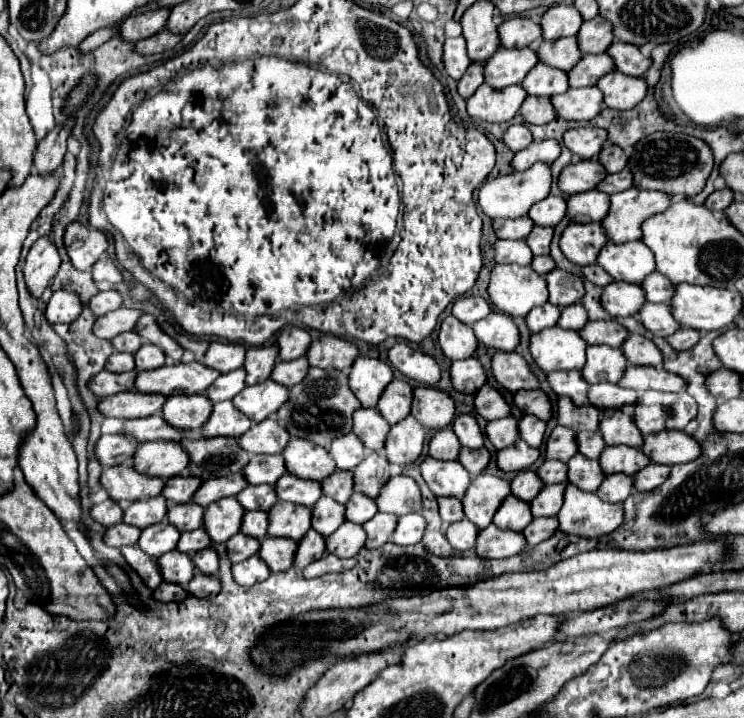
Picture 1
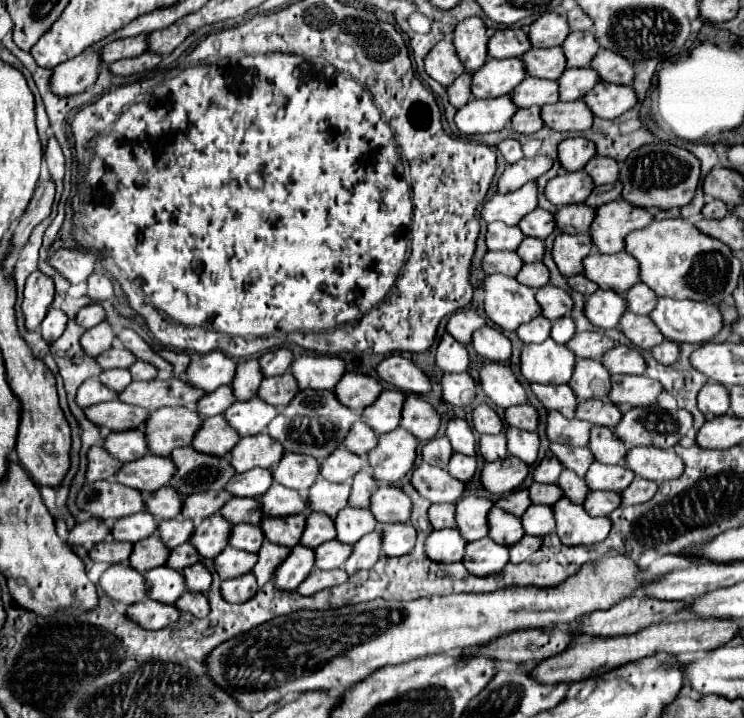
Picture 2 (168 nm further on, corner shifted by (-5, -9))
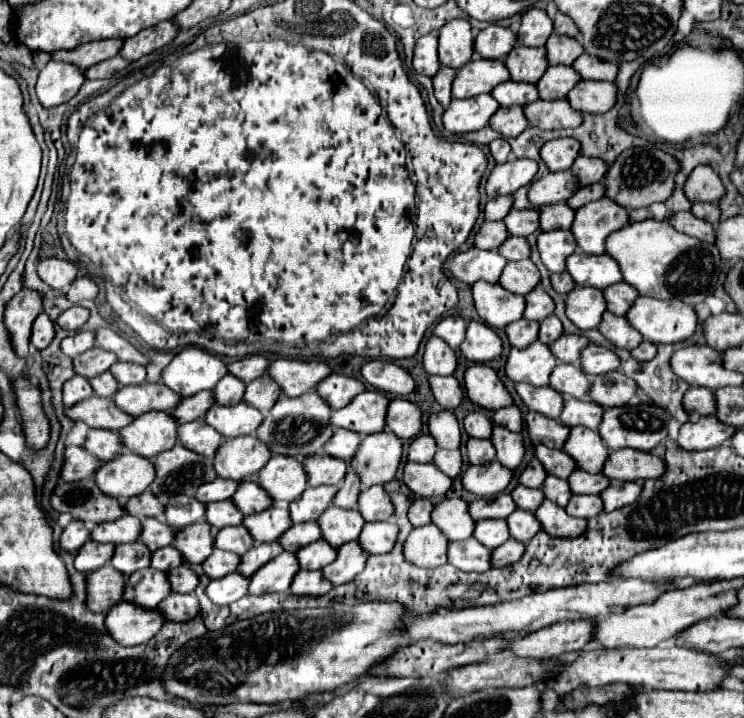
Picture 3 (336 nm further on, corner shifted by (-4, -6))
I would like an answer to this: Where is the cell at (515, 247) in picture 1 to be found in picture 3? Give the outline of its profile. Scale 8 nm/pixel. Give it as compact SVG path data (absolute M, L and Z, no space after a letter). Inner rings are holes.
M469 248L467 252L457 254L449 270L455 278L473 284L477 280L487 280L487 282L497 282L507 260L497 252L497 250L479 250L479 248Z

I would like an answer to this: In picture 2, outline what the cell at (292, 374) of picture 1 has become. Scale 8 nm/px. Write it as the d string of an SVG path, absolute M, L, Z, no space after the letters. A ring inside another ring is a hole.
M286 371L284 375L264 379L264 381L260 383L258 397L264 399L266 403L274 405L276 409L280 409L280 407L286 407L286 405L294 399L296 391L298 391L296 379Z

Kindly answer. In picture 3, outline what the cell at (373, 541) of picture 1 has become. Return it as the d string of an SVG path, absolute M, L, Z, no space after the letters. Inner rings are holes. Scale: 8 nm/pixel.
M357 540L347 542L347 544L343 544L343 548L339 548L337 560L323 568L323 574L333 584L345 584L345 582L353 580L359 572L363 572L367 556L369 554L361 548L361 544Z

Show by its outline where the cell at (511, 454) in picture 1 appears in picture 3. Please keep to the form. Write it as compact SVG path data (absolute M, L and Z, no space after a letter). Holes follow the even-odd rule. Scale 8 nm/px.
M489 462L483 466L469 466L463 474L463 486L477 496L497 496L511 482L513 472L501 462Z

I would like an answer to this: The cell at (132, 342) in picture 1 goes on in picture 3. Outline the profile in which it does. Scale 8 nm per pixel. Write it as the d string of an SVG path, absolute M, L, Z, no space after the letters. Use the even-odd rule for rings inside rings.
M93 346L87 352L73 358L75 372L85 378L93 378L93 376L99 376L101 372L107 372L115 362L119 362L115 352L109 352L109 350L97 348L97 346Z

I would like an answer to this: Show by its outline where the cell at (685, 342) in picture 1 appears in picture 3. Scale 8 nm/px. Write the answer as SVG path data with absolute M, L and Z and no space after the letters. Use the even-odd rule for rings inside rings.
M643 340L641 346L637 346L635 350L631 350L631 354L637 360L653 360L655 354L657 354L657 344L651 344L649 340Z

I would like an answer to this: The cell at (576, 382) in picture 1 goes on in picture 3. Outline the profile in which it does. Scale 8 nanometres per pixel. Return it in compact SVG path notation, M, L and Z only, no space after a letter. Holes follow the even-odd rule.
M517 384L515 388L529 410L535 410L535 412L551 416L551 418L559 418L559 412L563 410L563 404L565 404L563 394L555 392L549 386L537 388L531 384Z

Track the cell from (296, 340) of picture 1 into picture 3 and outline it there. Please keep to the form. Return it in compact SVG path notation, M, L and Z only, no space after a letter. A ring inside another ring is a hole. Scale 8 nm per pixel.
M251 354L251 356L245 356L233 364L229 364L229 374L241 378L243 382L251 382L259 376L263 376L269 368L271 360L265 358L263 354Z

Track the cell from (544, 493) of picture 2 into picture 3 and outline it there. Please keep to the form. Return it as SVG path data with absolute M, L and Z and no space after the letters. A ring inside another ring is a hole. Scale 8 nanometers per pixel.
M517 486L511 492L511 496L513 496L515 504L521 510L531 510L531 512L535 512L543 504L543 500L545 500L543 490L539 490L539 488L525 488L525 486Z

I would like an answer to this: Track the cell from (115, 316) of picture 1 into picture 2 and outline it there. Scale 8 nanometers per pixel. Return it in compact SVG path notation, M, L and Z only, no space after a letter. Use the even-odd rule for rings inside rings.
M104 321L92 329L88 329L82 337L80 337L80 347L84 347L84 353L96 357L100 355L100 351L106 351L112 347L114 343L114 331L112 327Z

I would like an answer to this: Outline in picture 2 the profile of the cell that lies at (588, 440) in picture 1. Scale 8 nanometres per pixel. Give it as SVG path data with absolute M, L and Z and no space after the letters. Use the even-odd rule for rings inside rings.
M550 443L550 451L556 455L556 459L560 459L562 467L574 471L580 477L586 475L588 467L594 461L588 447L570 447L570 445L562 445L562 443Z

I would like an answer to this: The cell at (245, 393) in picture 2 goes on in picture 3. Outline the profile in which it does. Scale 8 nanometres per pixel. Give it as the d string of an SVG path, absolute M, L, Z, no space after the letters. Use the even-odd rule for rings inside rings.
M227 374L223 380L219 380L219 384L215 386L215 402L221 406L231 406L243 400L245 394L245 382Z

